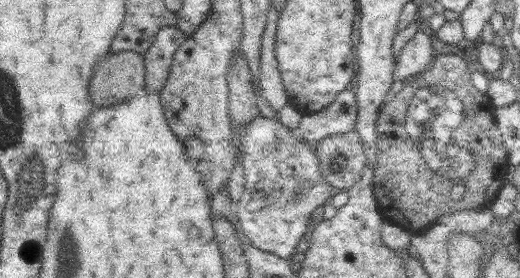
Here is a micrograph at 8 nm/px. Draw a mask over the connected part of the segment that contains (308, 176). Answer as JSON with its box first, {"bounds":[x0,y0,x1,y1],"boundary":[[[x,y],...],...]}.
{"bounds":[234,115,336,261],"boundary":[[[262,115],[240,127],[240,135],[234,141],[238,141],[236,145],[242,153],[240,161],[246,181],[240,201],[234,203],[244,235],[262,251],[298,261],[304,247],[302,235],[308,231],[308,223],[312,223],[310,213],[318,205],[330,203],[336,193],[320,175],[316,153],[308,151],[306,141],[296,131]]]}

